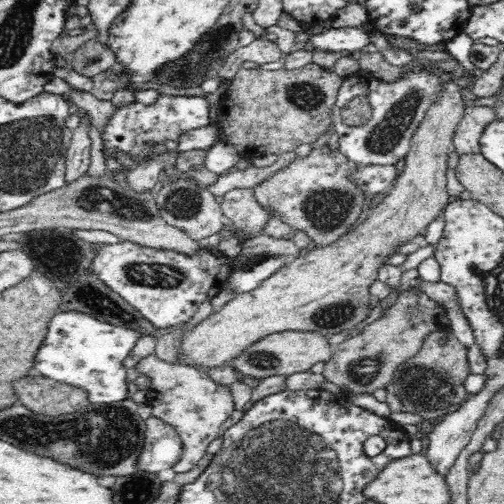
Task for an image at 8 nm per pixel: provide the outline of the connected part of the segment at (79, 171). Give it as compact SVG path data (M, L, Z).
M78 108L75 112L80 116L80 124L72 129L71 141L66 153L66 182L74 182L80 178L90 164L90 116L83 109Z

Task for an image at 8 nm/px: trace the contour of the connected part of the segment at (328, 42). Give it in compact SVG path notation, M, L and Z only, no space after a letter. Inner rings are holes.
M360 27L330 28L323 33L309 36L308 48L318 51L339 53L349 50L351 53L362 50L366 44L372 44L373 32L364 32Z

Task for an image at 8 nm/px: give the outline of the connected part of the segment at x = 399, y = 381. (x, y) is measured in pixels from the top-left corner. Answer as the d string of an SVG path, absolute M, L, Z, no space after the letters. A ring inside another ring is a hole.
M433 332L426 336L422 348L398 368L390 389L400 398L404 412L417 414L428 423L458 410L469 398L464 389L464 380L469 375L467 348L452 332Z

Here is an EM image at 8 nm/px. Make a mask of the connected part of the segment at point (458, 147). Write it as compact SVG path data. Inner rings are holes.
M477 106L467 109L456 127L453 144L455 152L462 156L466 152L481 152L480 137L488 123L497 119L494 108Z

